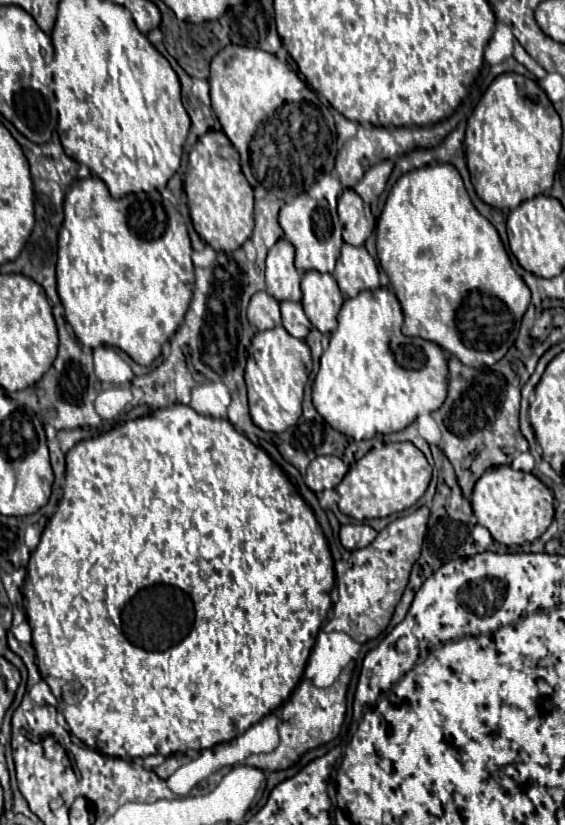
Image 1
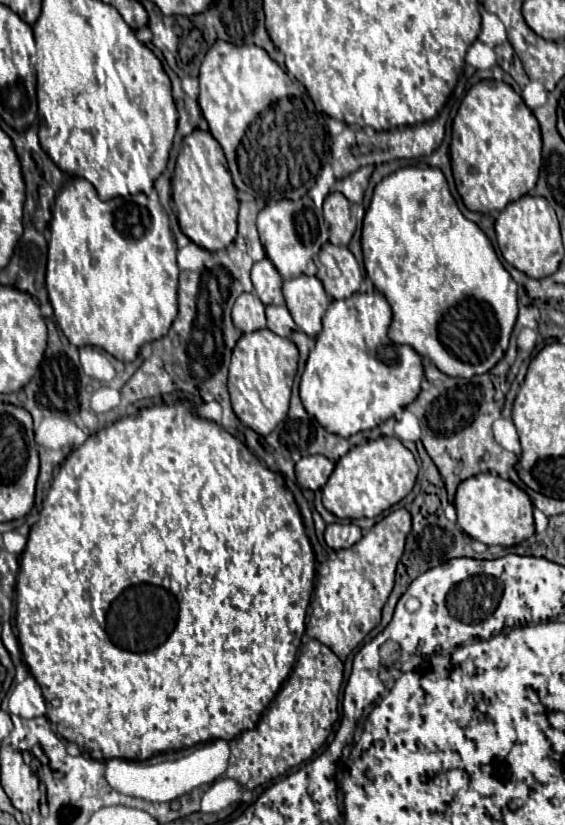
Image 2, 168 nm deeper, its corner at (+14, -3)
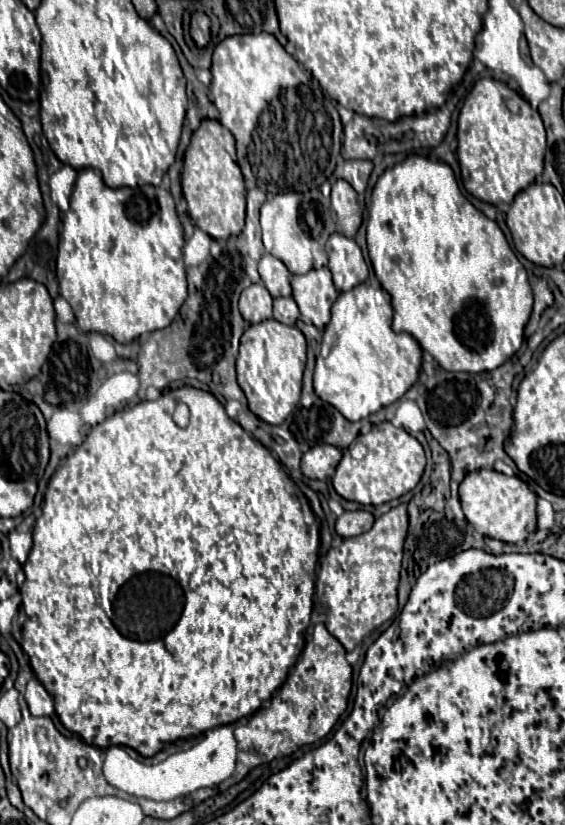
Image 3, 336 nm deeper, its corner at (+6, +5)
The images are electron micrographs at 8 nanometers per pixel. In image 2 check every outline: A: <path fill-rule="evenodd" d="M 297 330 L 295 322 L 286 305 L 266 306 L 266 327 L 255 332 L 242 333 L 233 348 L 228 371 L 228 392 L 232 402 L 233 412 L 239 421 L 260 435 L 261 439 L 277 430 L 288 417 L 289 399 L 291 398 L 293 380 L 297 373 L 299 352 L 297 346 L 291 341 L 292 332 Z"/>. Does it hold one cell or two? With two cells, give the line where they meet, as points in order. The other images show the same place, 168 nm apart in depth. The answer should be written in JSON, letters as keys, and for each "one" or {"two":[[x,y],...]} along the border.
{"A":{"two":[[265,327],[279,335],[289,337]]}}

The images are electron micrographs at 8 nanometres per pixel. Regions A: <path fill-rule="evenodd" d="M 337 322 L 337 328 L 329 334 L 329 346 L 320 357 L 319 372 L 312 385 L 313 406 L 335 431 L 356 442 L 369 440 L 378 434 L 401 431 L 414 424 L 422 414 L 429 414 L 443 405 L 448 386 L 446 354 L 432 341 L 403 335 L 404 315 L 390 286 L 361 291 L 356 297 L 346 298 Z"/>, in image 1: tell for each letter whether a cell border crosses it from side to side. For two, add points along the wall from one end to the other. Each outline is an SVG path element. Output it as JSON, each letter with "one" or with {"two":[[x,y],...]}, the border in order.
{"A":"one"}

